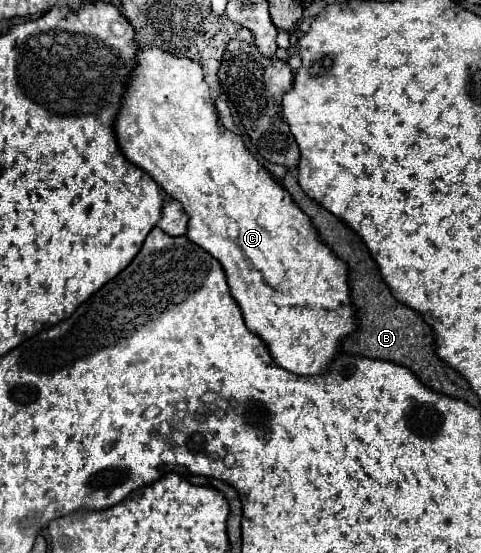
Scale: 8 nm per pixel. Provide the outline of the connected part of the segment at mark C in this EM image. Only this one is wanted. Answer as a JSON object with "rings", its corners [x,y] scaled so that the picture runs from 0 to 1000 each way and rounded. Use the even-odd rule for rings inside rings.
{"rings":[[[297,85],[289,96],[289,110],[285,110],[285,132],[277,132],[277,146],[268,146],[268,168],[260,172],[260,190],[252,190],[252,204],[243,208],[239,219],[239,237],[243,237],[243,255],[252,262],[252,273],[260,277],[260,284],[293,302],[297,309],[306,309],[343,345],[351,356],[368,360],[380,378],[393,389],[393,414],[389,414],[389,429],[410,439],[414,447],[422,447],[430,458],[439,458],[459,479],[464,490],[472,494],[472,512],[480,519],[480,533],[484,541],[497,548],[509,588],[522,602],[530,602],[559,631],[568,653],[576,660],[584,660],[588,667],[613,675],[613,678],[659,678],[659,675],[676,675],[684,667],[684,656],[701,646],[701,638],[709,635],[709,620],[717,609],[726,609],[738,595],[742,595],[742,562],[734,555],[730,544],[730,523],[726,523],[726,494],[721,494],[721,476],[701,468],[696,458],[663,432],[663,421],[651,407],[651,400],[642,396],[638,385],[630,385],[613,363],[601,356],[601,349],[559,316],[559,309],[534,295],[534,288],[514,273],[505,251],[472,233],[464,233],[464,226],[455,222],[451,201],[447,201],[447,186],[435,172],[435,157],[422,143],[422,128],[418,118],[397,110],[397,107],[372,107],[356,96],[343,96],[335,89],[318,89],[318,85]]]}

